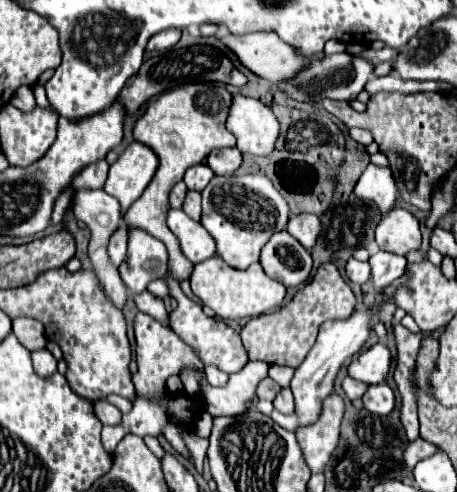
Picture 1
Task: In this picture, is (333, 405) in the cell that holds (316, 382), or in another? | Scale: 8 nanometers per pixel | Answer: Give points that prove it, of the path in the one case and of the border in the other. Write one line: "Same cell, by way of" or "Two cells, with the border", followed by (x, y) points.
Two cells, with the border (295, 432), (296, 430), (299, 430), (301, 427), (309, 426), (317, 422), (317, 419), (320, 417), (322, 411), (322, 402), (333, 392)

